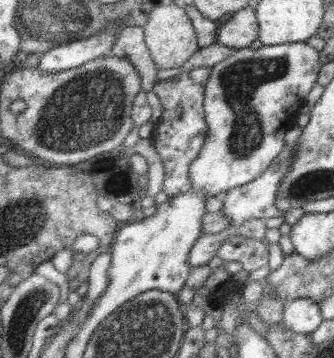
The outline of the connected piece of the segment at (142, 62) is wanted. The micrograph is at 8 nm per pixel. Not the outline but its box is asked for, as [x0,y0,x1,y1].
[111,26,157,92]

